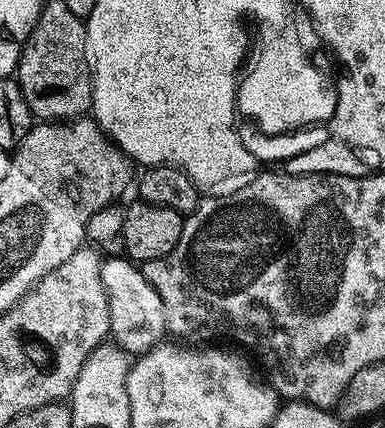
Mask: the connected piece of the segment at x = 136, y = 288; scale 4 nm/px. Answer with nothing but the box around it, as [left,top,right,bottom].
[100,255,167,354]

